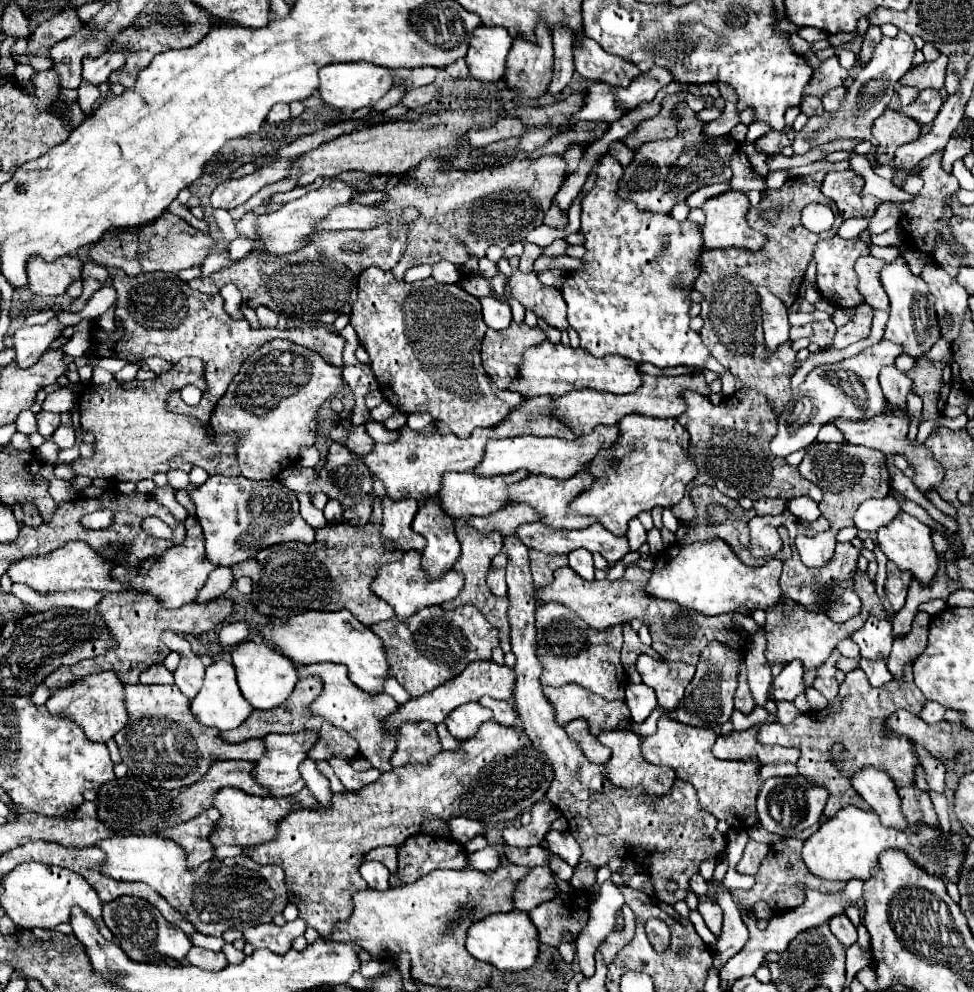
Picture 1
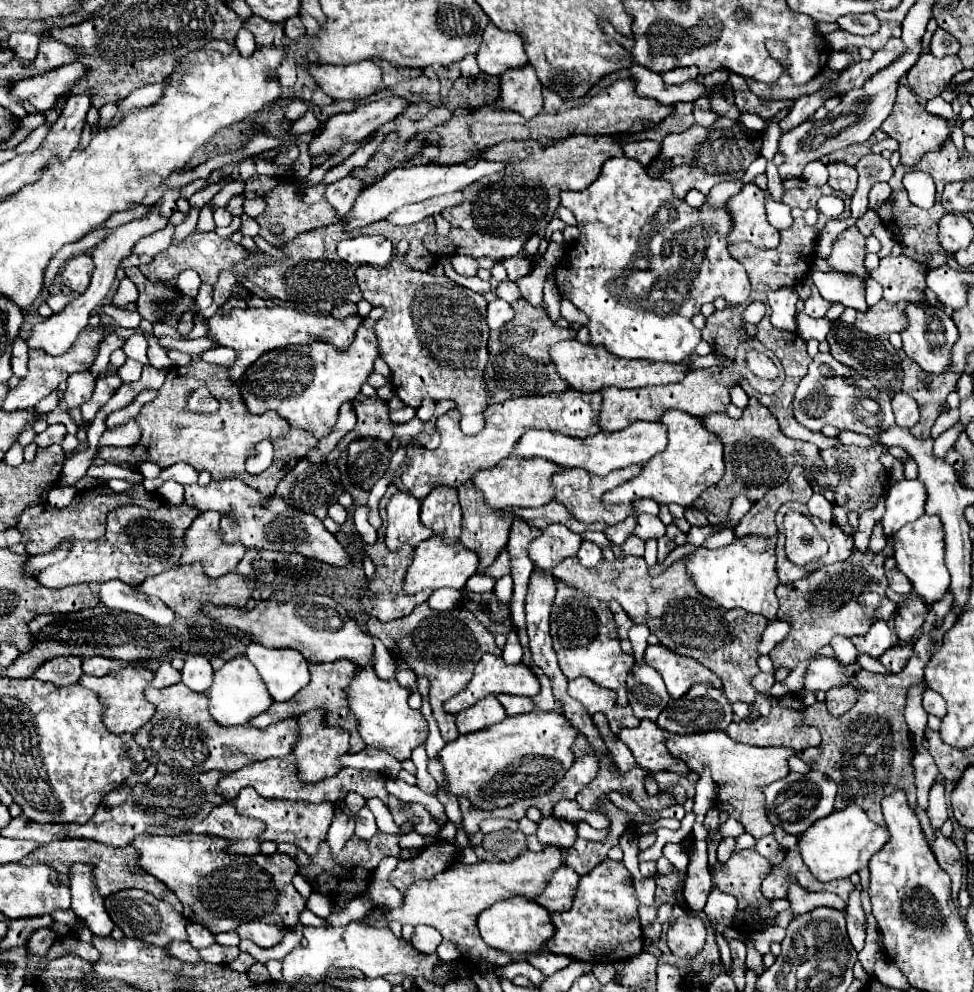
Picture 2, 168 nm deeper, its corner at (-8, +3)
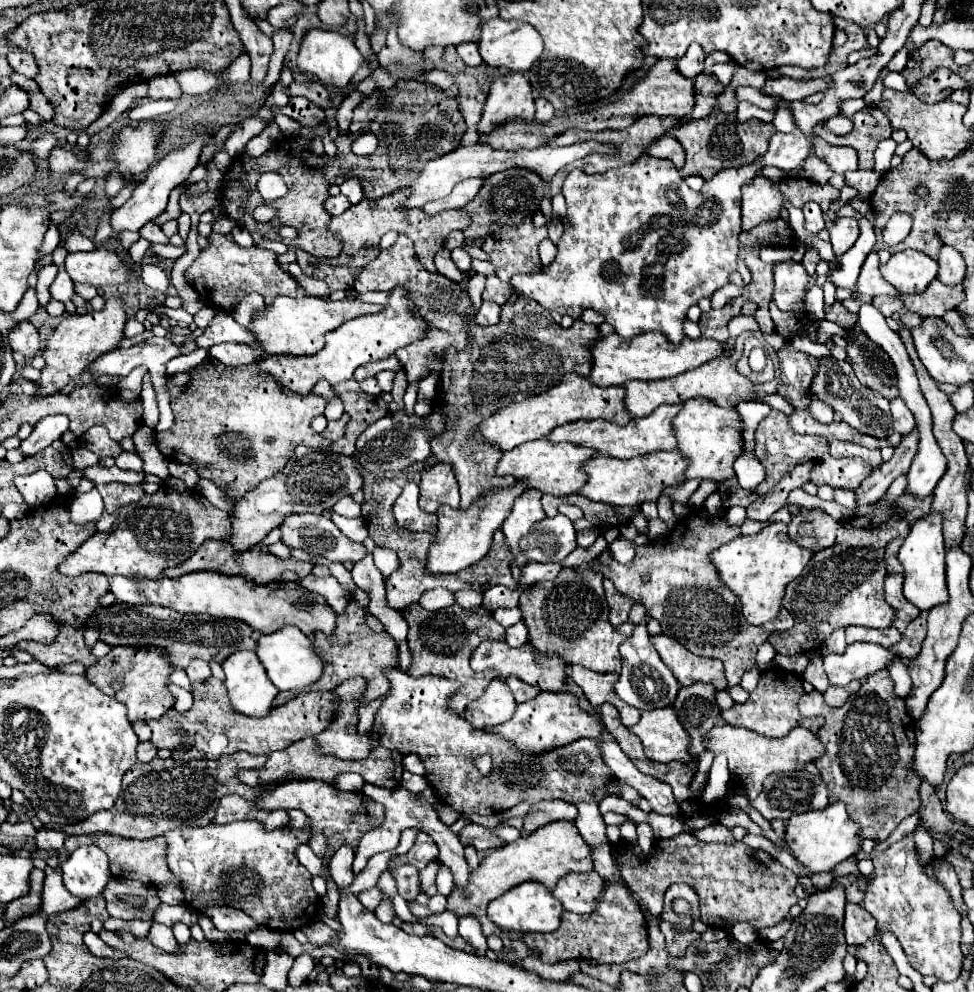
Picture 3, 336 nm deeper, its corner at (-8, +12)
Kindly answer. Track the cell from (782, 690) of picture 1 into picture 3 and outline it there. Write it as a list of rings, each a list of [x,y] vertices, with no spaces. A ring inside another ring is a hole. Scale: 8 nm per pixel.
[[[855,642],[853,646],[847,646],[845,654],[829,654],[823,658],[825,672],[835,686],[847,686],[851,680],[863,680],[867,674],[883,670],[895,660],[899,660],[897,654],[891,654],[891,650],[871,642]]]

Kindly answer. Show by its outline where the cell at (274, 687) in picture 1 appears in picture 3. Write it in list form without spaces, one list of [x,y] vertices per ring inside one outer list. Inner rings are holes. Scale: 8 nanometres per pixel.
[[[285,626],[283,630],[267,636],[259,636],[257,644],[257,656],[263,662],[269,680],[279,688],[279,690],[303,690],[305,686],[317,682],[323,674],[325,662],[321,656],[317,656],[313,648],[313,640],[307,638],[297,626]]]

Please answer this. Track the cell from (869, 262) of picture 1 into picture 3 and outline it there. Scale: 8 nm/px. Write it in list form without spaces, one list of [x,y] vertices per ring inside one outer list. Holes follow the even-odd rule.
[[[903,250],[881,266],[883,278],[901,294],[919,294],[937,276],[937,262],[917,250]]]

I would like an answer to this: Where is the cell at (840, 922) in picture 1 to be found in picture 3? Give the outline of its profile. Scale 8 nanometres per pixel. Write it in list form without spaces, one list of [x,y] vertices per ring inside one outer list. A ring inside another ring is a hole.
[[[847,902],[843,930],[845,930],[845,942],[847,944],[861,946],[877,934],[877,922],[861,904]]]

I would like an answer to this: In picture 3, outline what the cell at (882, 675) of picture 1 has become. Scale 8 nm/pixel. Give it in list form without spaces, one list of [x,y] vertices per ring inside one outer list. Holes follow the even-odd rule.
[[[921,612],[921,616],[917,616],[913,622],[909,622],[907,630],[903,632],[901,640],[891,648],[891,652],[899,654],[899,658],[905,658],[905,660],[915,658],[921,650],[925,632],[927,632],[927,612]]]

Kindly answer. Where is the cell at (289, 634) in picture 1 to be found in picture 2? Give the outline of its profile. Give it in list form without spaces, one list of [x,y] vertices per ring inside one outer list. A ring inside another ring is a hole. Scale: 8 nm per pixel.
[[[267,599],[267,601],[259,601],[251,611],[237,607],[213,607],[213,605],[205,605],[203,611],[211,619],[223,623],[233,631],[245,633],[251,641],[259,641],[265,647],[295,649],[303,653],[303,657],[309,663],[347,659],[359,667],[373,667],[375,661],[373,637],[361,631],[357,621],[339,603],[333,603],[331,607],[323,607],[315,603],[293,603],[293,599],[289,601]]]

